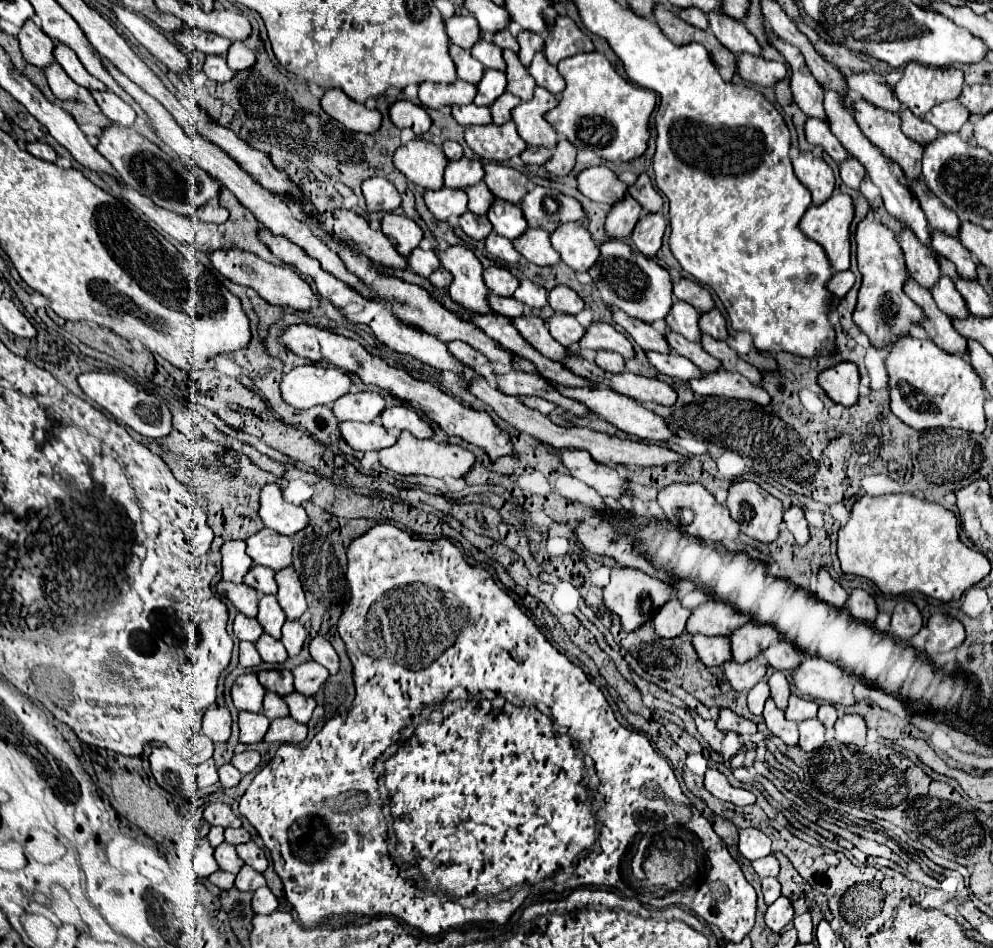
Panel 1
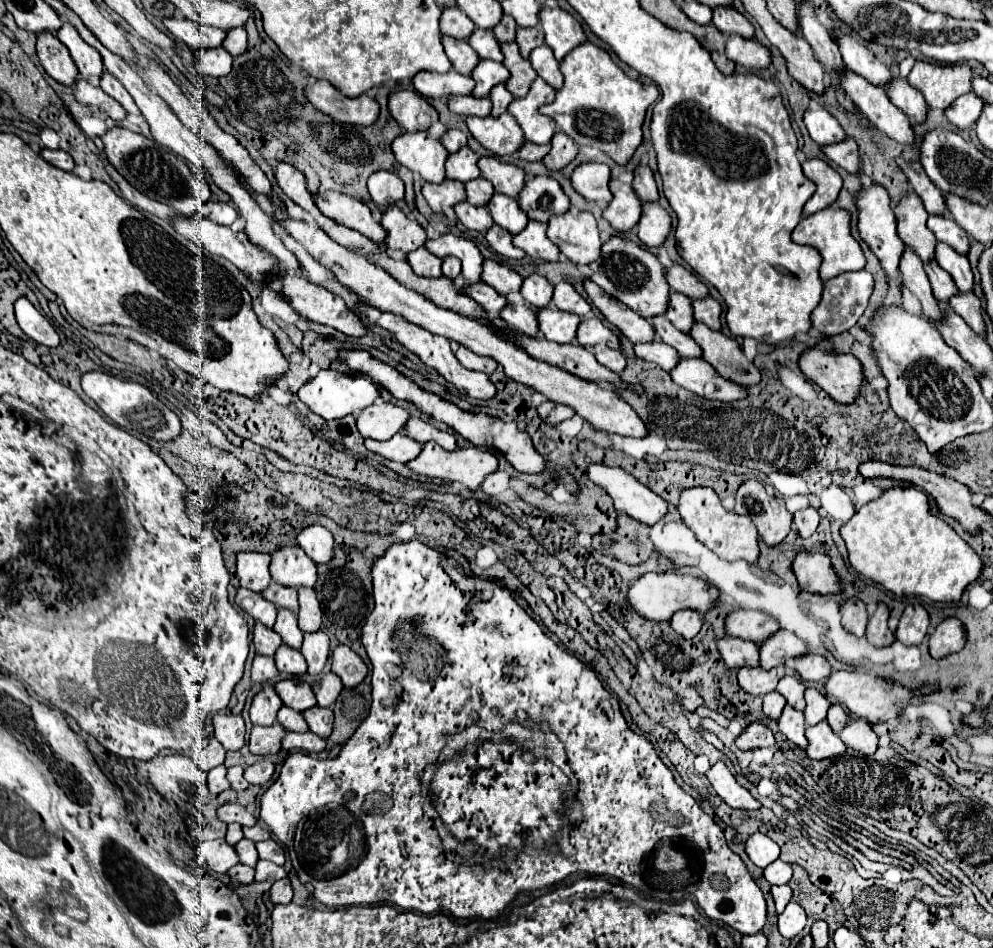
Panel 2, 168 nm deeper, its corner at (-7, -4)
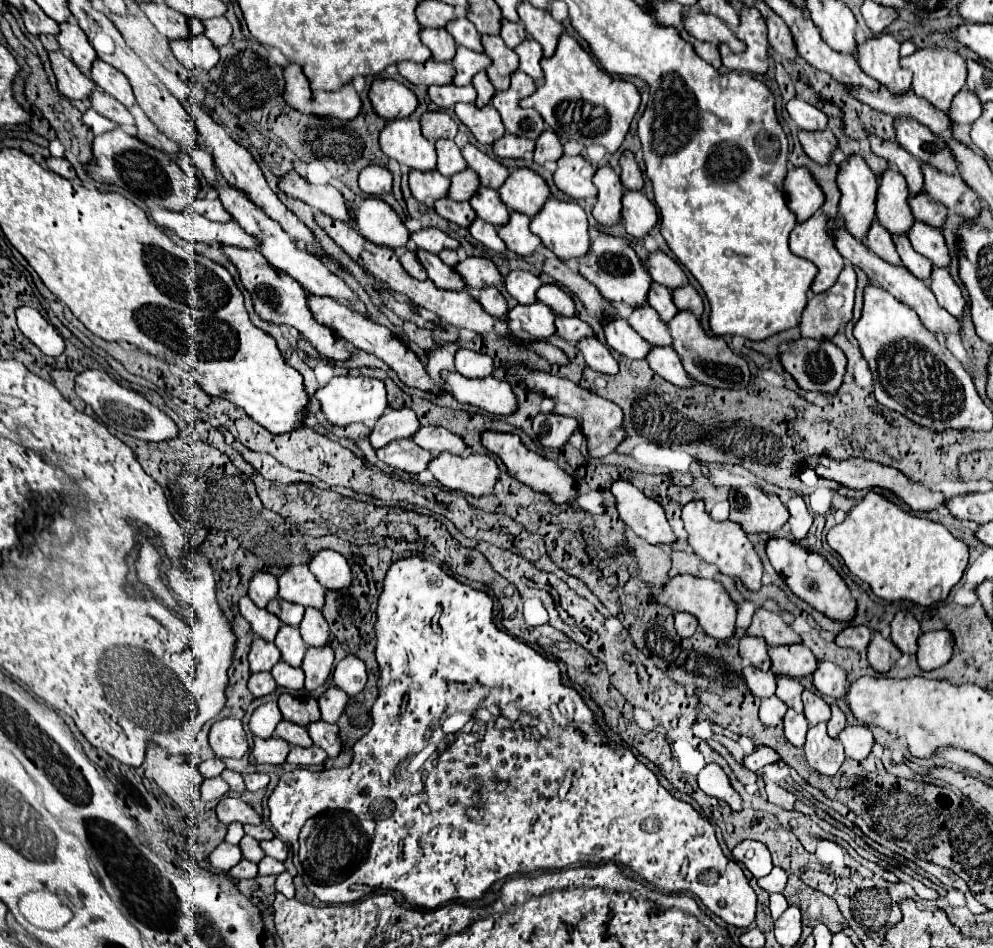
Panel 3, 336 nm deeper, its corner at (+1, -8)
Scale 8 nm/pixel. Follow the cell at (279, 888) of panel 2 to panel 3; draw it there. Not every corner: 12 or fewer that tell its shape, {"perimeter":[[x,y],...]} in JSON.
{"perimeter":[[288,872],[278,876],[276,892],[294,898],[294,884]]}

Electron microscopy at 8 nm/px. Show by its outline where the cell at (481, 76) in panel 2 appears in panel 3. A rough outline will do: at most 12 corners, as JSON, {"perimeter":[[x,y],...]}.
{"perimeter":[[456,50],[454,84],[472,84],[472,78],[490,66],[486,54]]}

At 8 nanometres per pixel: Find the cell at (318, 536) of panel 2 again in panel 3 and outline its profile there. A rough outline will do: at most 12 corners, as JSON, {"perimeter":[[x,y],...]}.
{"perimeter":[[316,552],[308,568],[324,588],[348,588],[346,558]]}

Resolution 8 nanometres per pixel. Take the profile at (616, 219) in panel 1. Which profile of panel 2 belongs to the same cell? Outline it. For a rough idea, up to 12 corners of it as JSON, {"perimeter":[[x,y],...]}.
{"perimeter":[[610,180],[612,202],[602,218],[618,232],[630,232],[642,202],[630,184]]}

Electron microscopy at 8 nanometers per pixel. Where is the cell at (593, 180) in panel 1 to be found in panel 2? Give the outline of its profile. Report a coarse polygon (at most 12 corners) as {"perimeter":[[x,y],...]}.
{"perimeter":[[578,164],[574,190],[594,202],[610,202],[610,168]]}

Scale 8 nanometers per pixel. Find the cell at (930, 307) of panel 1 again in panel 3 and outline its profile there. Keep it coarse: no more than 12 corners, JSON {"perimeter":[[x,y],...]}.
{"perimeter":[[872,222],[868,232],[870,252],[888,264],[904,266],[892,234]]}

